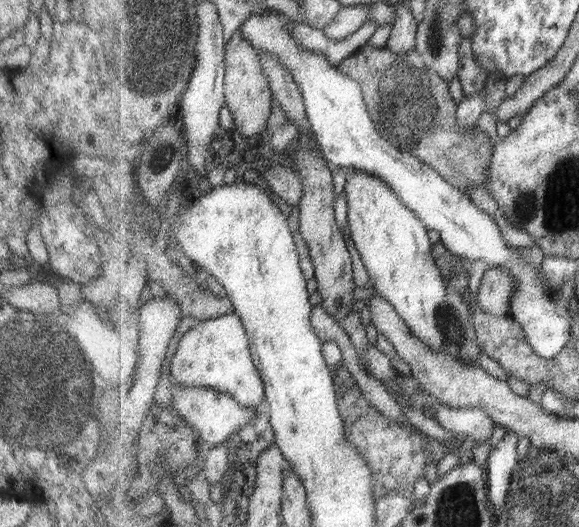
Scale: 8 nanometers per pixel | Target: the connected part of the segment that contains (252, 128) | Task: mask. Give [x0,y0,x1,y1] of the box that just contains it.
[225,29,276,137]

